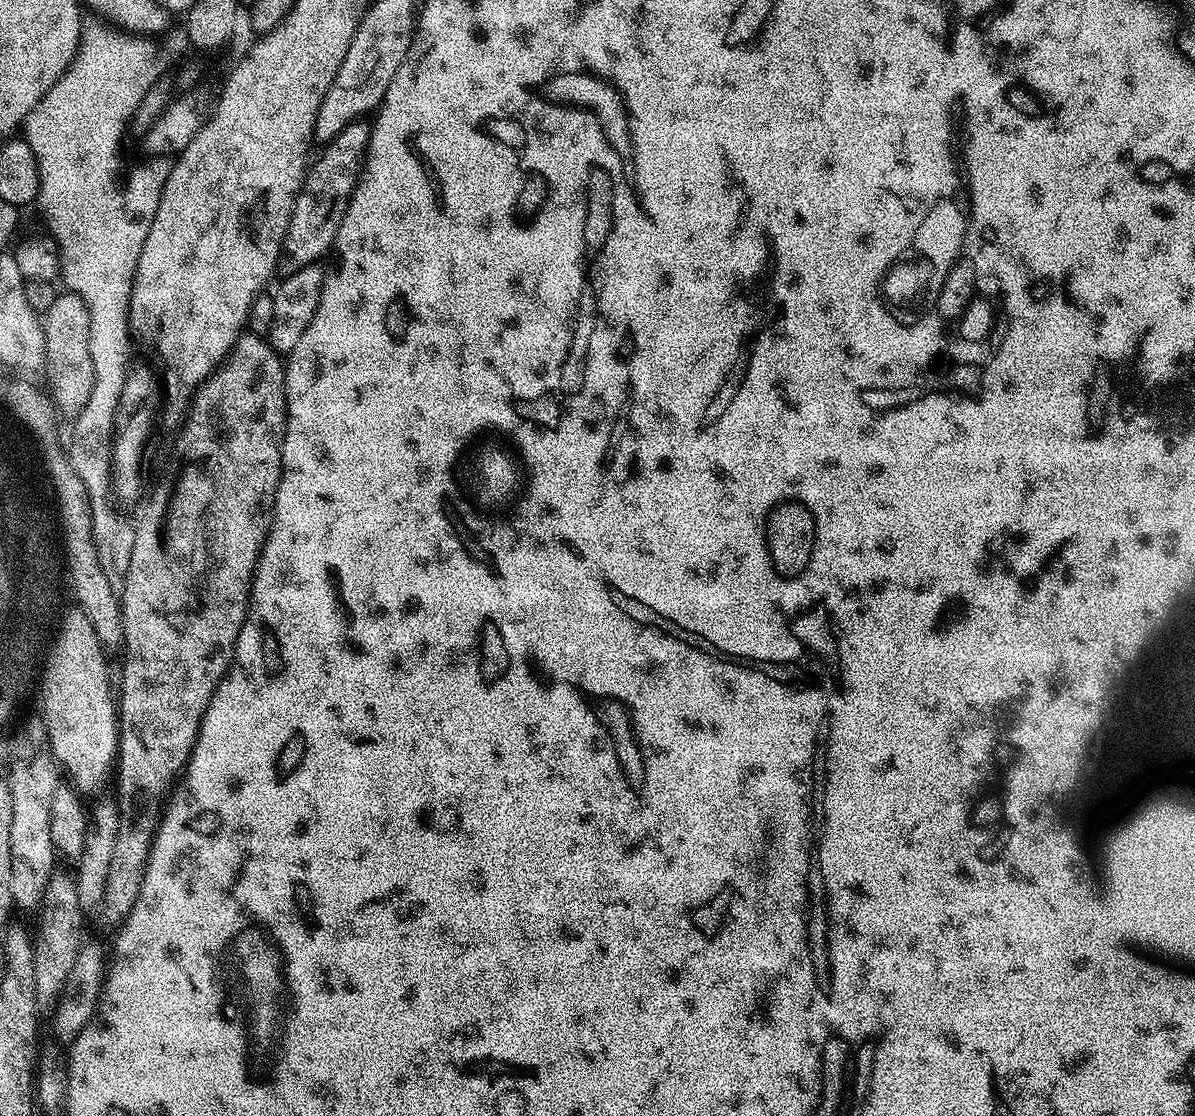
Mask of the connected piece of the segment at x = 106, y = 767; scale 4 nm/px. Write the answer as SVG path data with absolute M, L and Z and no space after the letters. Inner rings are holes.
M77 610L75 614L68 616L67 623L64 624L63 635L60 636L60 643L56 644L55 655L52 655L51 665L48 667L47 672L47 718L48 724L51 725L52 737L48 739L47 743L50 745L51 759L55 761L57 765L60 764L64 767L65 772L69 777L67 779L76 791L80 794L85 792L96 792L103 784L106 776L117 767L118 753L120 751L120 721L118 719L118 704L114 699L114 688L108 685L108 666L104 662L104 654L106 654L106 648L101 644L98 634L95 633L94 626L91 625L90 618L87 617L85 612Z

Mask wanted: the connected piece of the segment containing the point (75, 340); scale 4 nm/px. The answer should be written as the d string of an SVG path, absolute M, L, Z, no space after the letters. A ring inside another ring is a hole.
M64 290L54 298L54 306L43 313L44 326L44 363L48 372L48 384L52 387L50 399L56 406L61 417L75 418L90 402L90 390L94 390L94 362L90 362L90 314L86 310L86 302L78 298L73 292Z

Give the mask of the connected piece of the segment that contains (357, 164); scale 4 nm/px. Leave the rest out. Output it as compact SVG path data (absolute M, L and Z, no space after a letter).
M367 119L356 120L353 124L348 124L343 128L335 139L325 148L320 156L320 161L316 165L311 165L306 179L297 195L296 202L292 206L292 217L288 223L288 233L284 235L284 251L282 253L283 267L288 267L289 273L297 272L300 268L307 267L308 264L317 263L336 243L336 235L340 229L340 224L344 220L344 215L348 209L348 203L352 198L352 192L356 189L356 184L360 181L362 171L362 161L368 151L368 139L372 133L372 125Z

